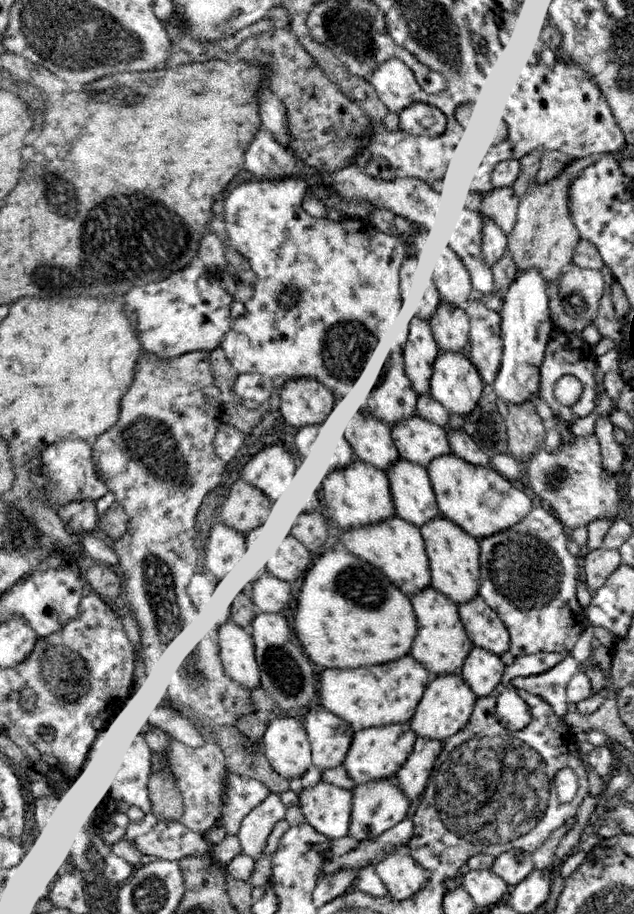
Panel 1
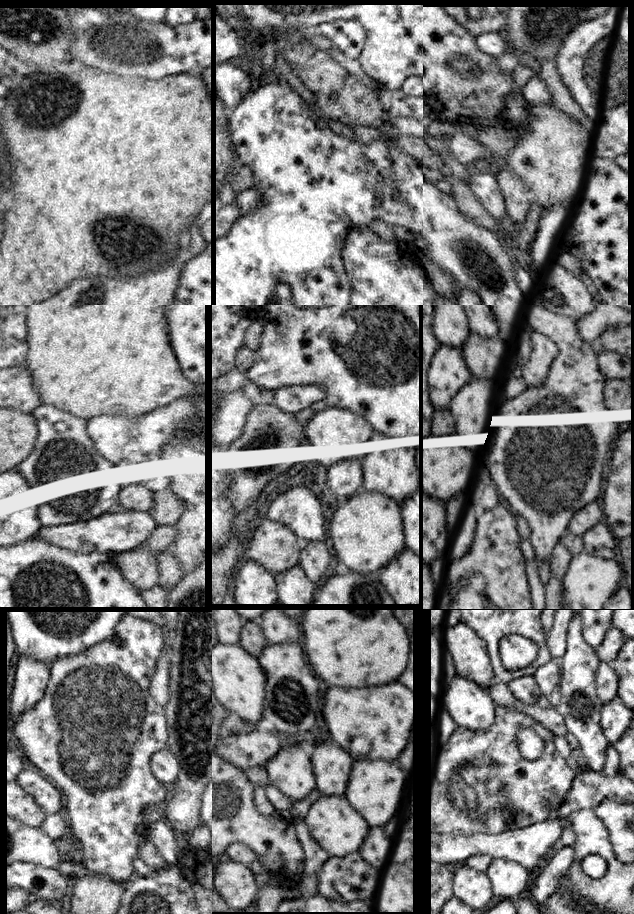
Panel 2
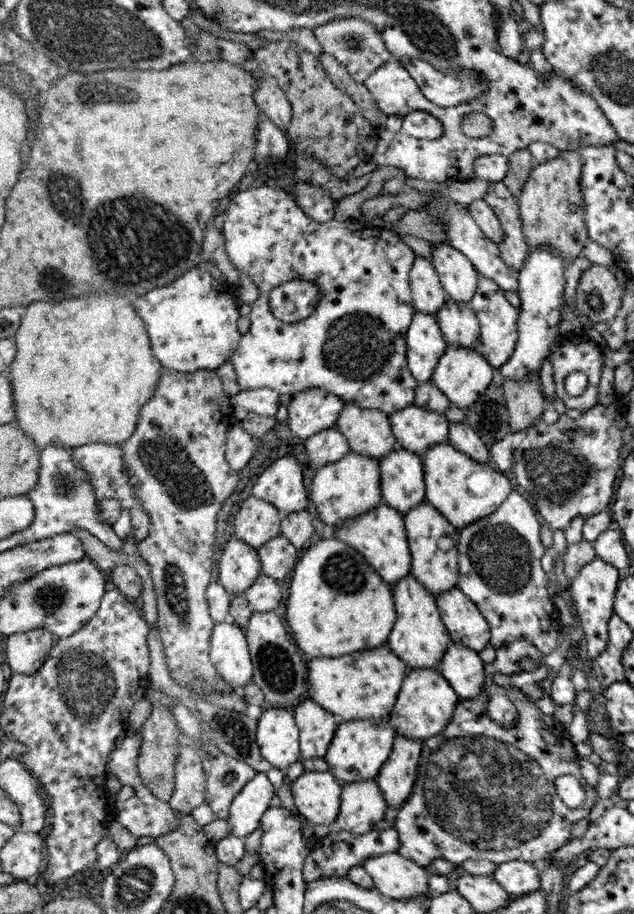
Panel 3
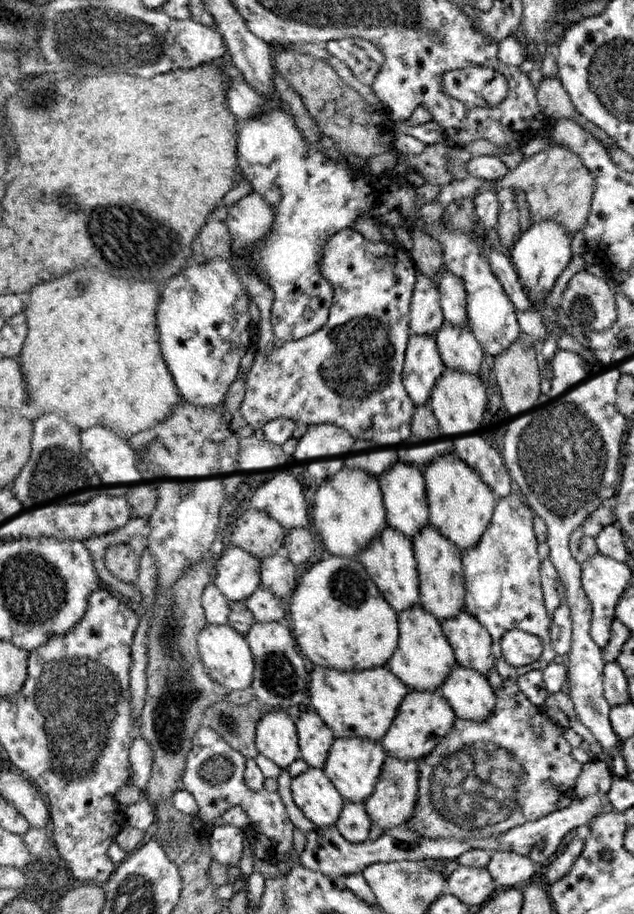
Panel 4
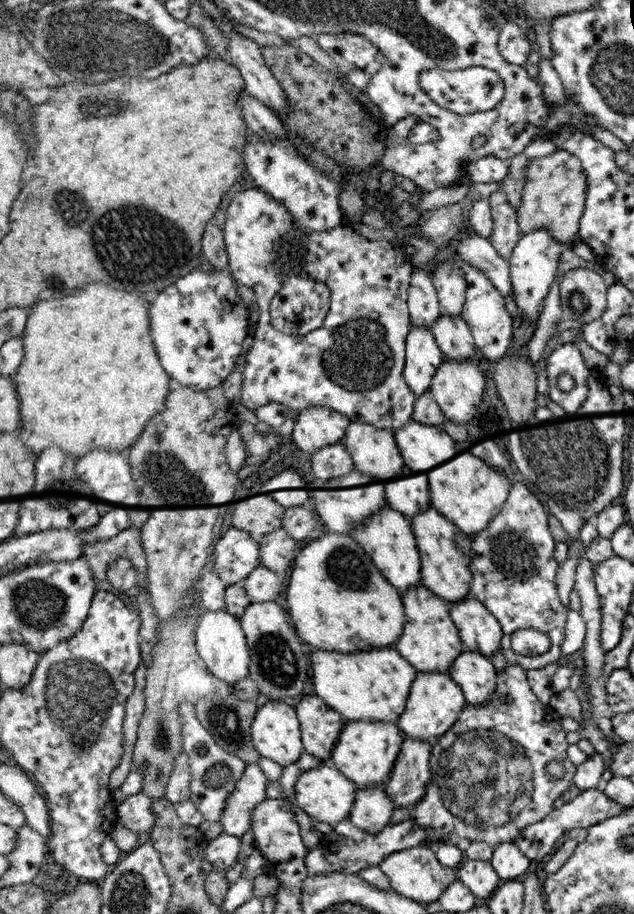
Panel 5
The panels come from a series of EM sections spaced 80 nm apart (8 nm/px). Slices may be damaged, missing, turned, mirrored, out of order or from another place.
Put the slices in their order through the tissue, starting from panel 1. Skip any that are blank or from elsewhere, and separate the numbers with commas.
1, 3, 5, 4, 2

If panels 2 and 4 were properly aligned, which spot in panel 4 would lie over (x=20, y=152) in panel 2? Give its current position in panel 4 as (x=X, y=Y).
(x=9, y=143)

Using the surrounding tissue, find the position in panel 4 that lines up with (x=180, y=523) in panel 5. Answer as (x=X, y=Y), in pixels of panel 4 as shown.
(x=175, y=527)

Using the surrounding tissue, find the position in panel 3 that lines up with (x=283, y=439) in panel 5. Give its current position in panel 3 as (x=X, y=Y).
(x=280, y=432)

